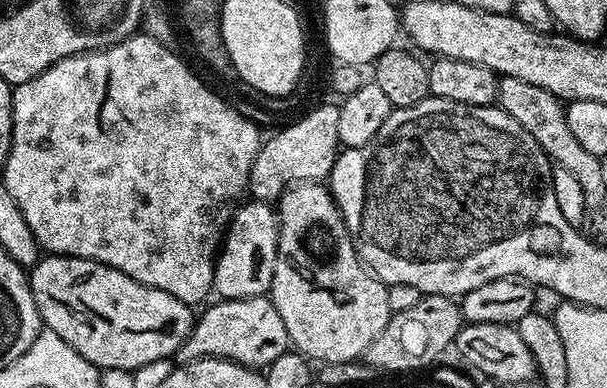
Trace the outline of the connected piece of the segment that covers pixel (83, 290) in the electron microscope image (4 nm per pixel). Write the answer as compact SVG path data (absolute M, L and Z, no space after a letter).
M63 254L45 256L28 271L27 277L44 329L67 340L75 352L79 352L102 371L123 369L137 372L140 366L149 366L160 358L172 359L193 331L195 314L189 311L192 310L190 303L159 288L151 288L139 280L131 280L131 276L95 260L67 258Z

